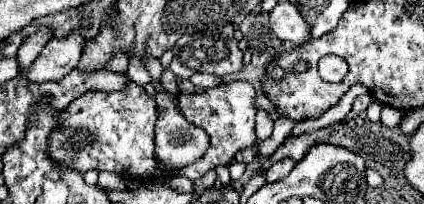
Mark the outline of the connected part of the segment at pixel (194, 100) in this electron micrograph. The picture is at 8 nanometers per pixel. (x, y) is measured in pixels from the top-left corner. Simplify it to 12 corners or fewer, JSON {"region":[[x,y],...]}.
{"region":[[231,81],[181,93],[179,109],[211,139],[179,175],[199,179],[257,145],[255,87]]}

